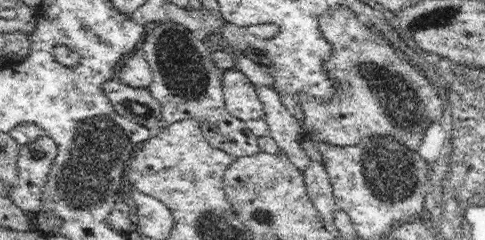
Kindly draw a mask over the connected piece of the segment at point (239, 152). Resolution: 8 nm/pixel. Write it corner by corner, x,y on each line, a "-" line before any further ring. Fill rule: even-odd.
172,20
160,21
158,26
154,26
150,32
145,32
143,36
142,53
148,61
153,73
153,80
147,88
154,101
160,105
161,126
167,126
183,121
184,119
196,118
200,121
201,129
205,139
215,149
223,150
234,157
256,154
259,151
256,144
256,136
246,126
244,121
234,118
225,107
222,90
221,72
218,71
214,62
209,56
209,51
202,42
202,35
178,24

